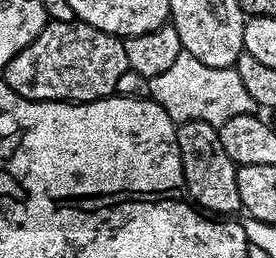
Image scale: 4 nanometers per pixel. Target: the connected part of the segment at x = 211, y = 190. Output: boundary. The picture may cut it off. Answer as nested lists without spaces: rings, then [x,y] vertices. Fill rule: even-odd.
[[[182,121],[177,125],[177,146],[183,163],[185,186],[194,205],[213,215],[242,212],[237,182],[237,166],[219,143],[218,126],[202,121]]]

